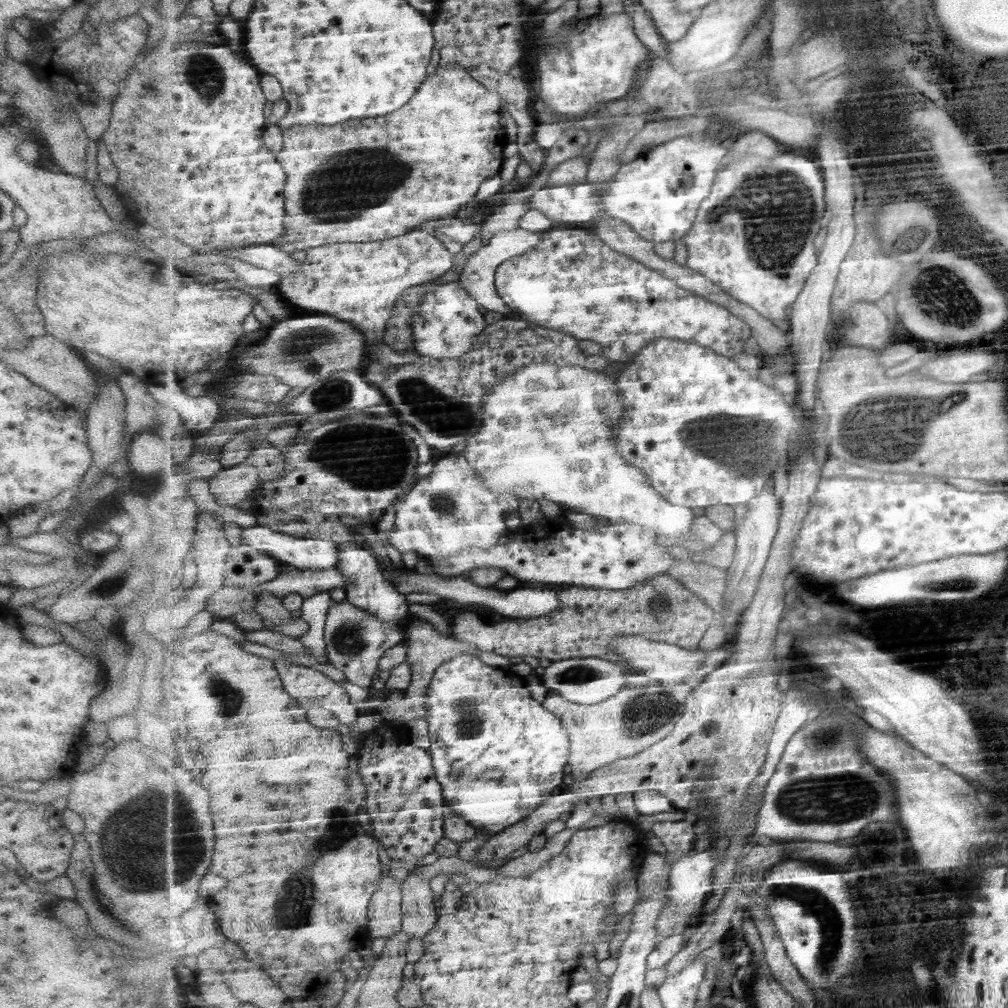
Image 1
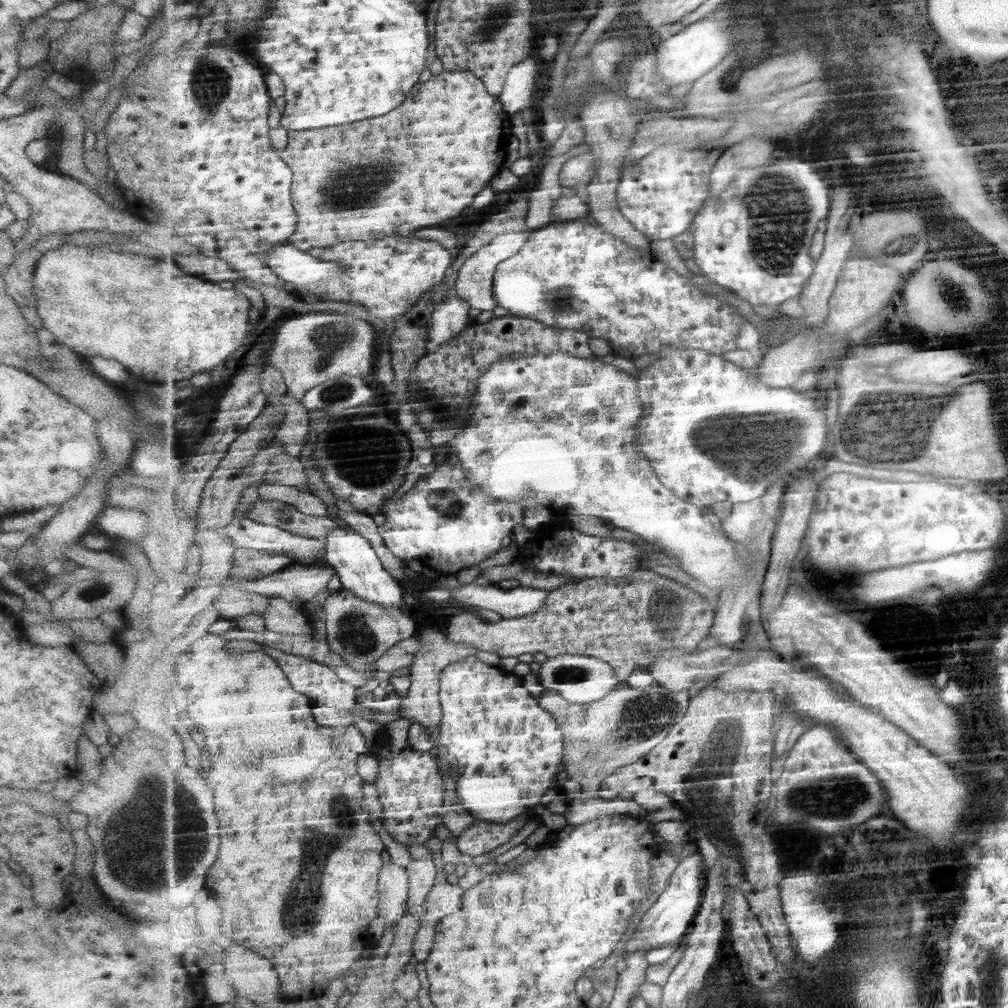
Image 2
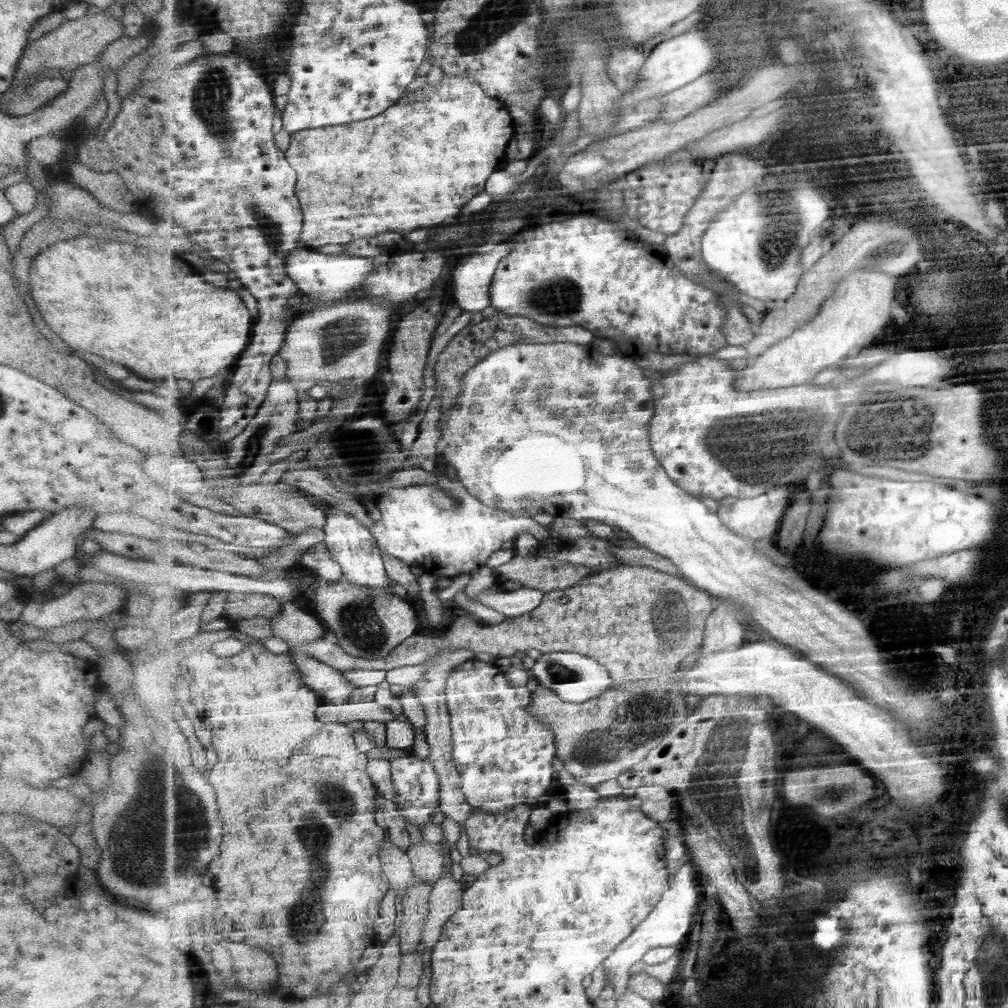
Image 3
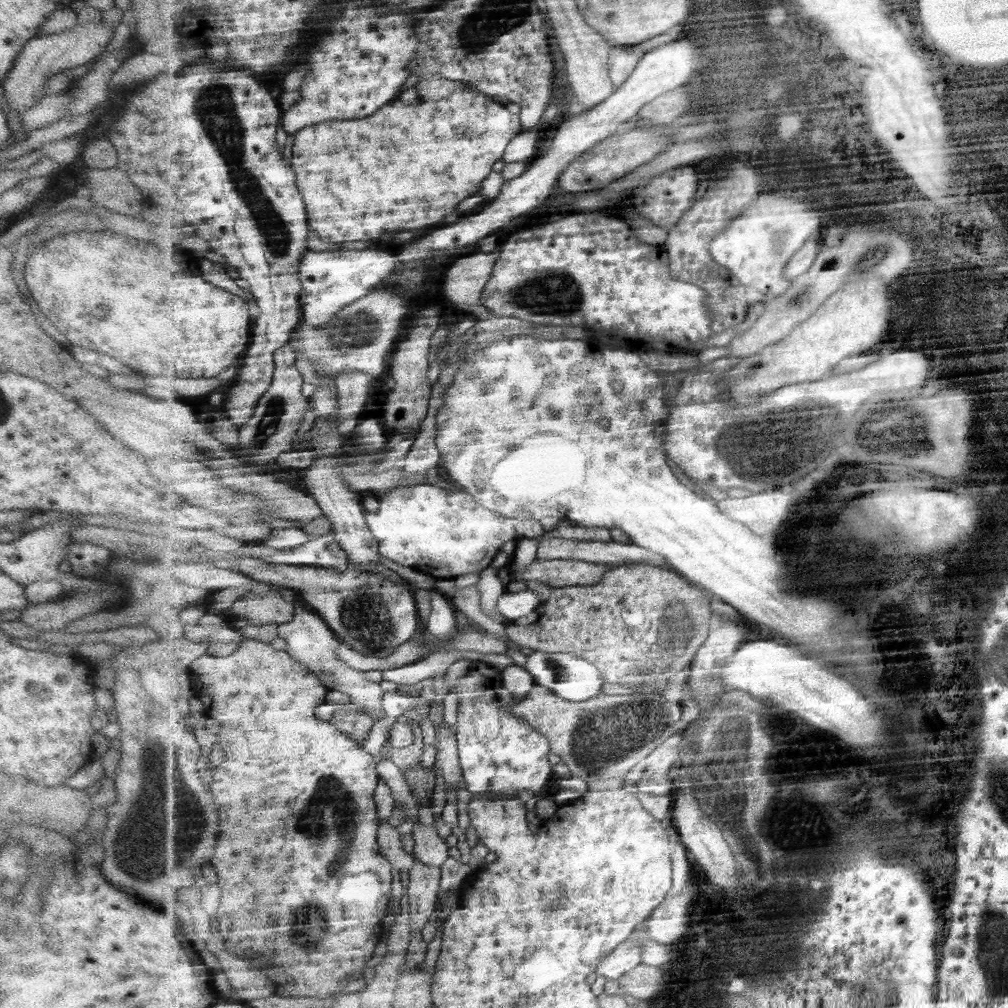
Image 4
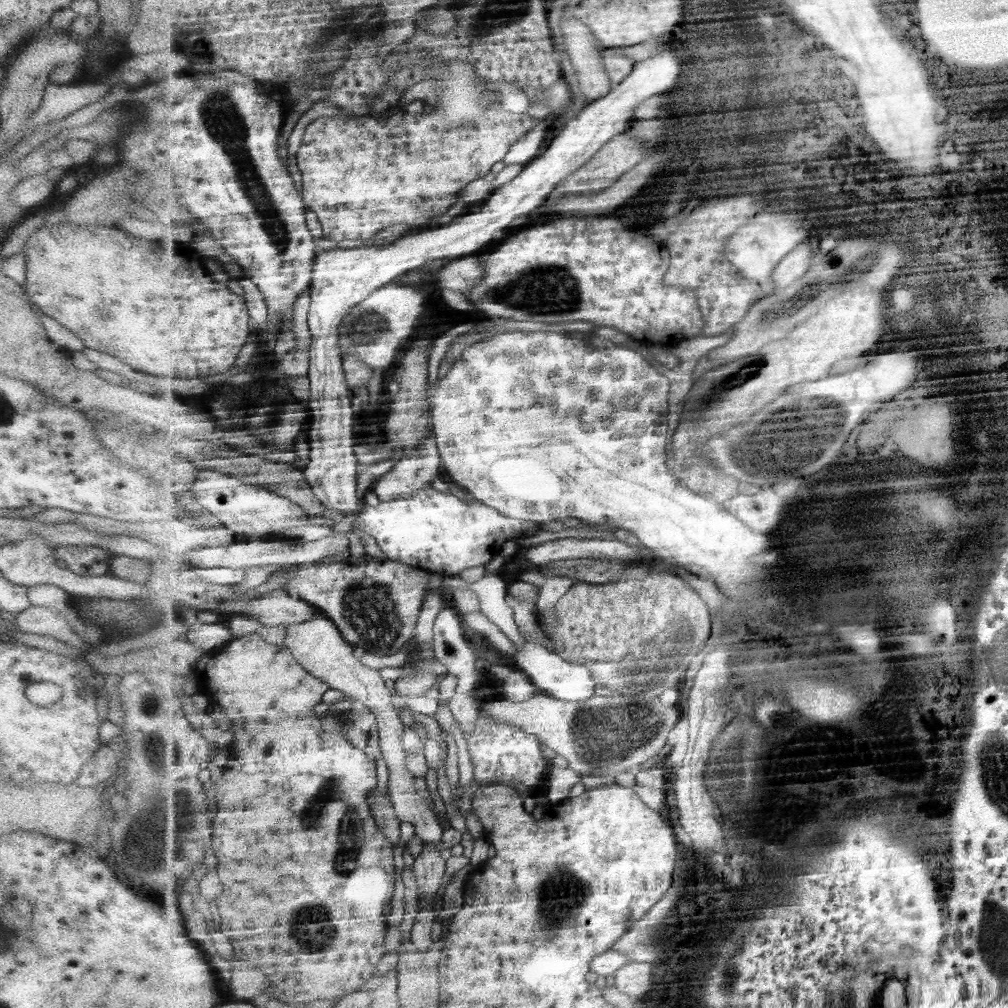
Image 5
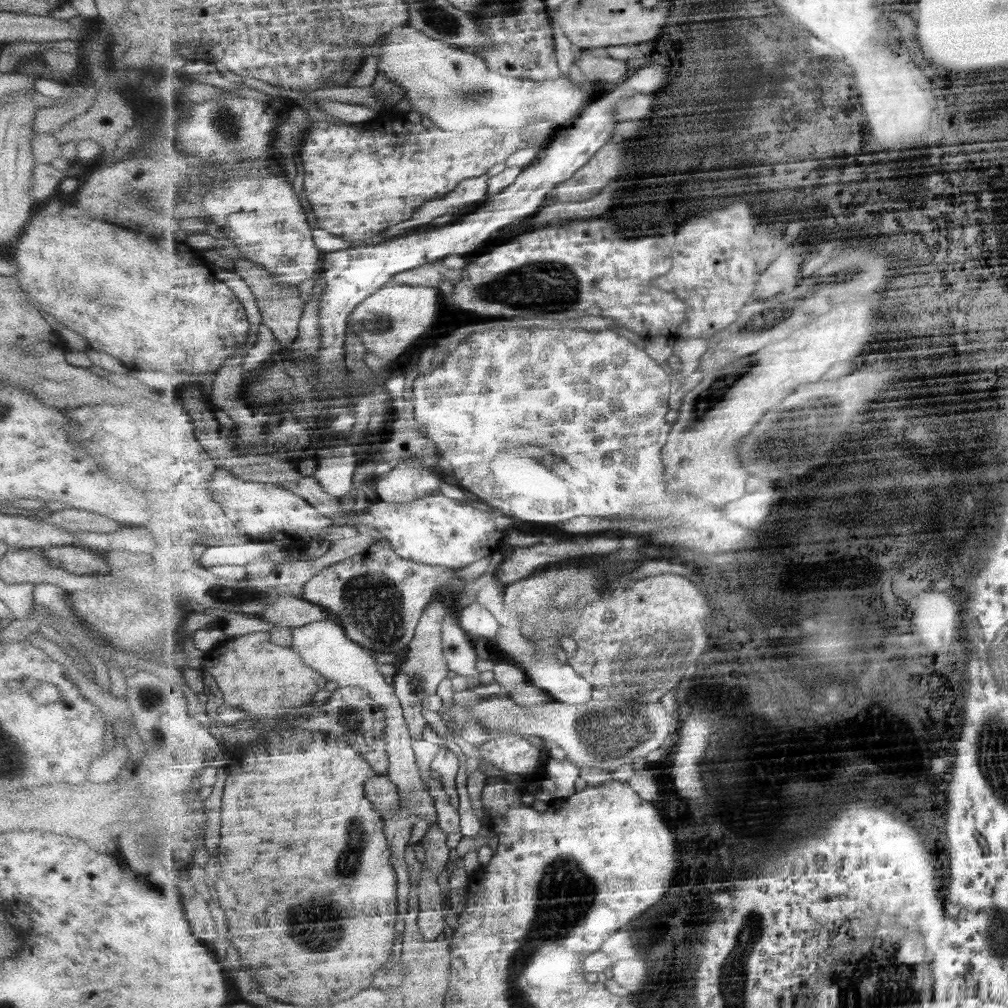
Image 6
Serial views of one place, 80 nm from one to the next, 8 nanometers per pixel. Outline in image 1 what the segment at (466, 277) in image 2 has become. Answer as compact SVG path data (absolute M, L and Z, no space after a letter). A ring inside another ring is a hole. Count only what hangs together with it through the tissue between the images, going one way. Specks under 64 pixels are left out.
M510 230L501 231L495 235L495 238L490 240L490 243L480 248L465 265L464 271L462 272L460 283L472 293L476 301L481 307L486 308L488 311L500 312L507 314L510 310L506 300L501 298L500 293L496 287L496 270L500 268L506 260L513 258L514 256L521 256L525 254L530 248L537 246L537 243L541 240L541 234L535 234L530 230Z

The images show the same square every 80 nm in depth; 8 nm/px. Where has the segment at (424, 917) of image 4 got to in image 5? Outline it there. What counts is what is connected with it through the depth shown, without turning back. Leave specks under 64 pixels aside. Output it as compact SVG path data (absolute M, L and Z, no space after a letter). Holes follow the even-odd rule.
M424 847L421 856L414 861L415 884L419 890L419 902L431 900L431 906L434 905L439 886L445 876L445 866L447 859L441 856L441 853L433 847Z

